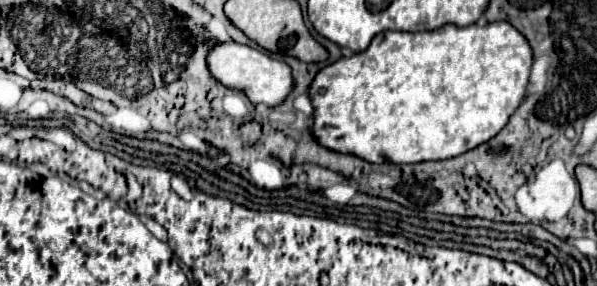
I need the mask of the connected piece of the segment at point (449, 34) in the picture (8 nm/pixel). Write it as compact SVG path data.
M491 22L491 24L471 24L465 28L457 26L443 26L441 30L433 32L381 32L377 34L369 48L363 52L357 52L349 58L339 58L337 62L321 68L315 76L315 80L309 86L309 98L313 104L313 138L327 150L339 152L339 154L353 154L357 158L363 158L367 162L383 164L383 162L423 162L423 160L445 160L459 156L487 140L491 140L509 120L509 116L517 110L519 102L525 96L525 88L529 82L529 72L533 64L533 54L529 48L529 42L507 22Z

